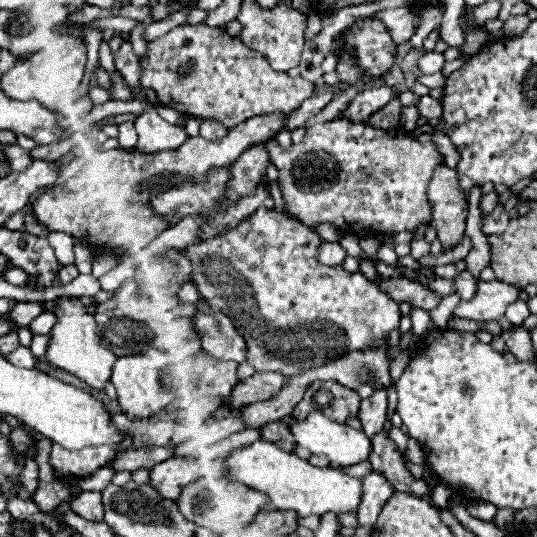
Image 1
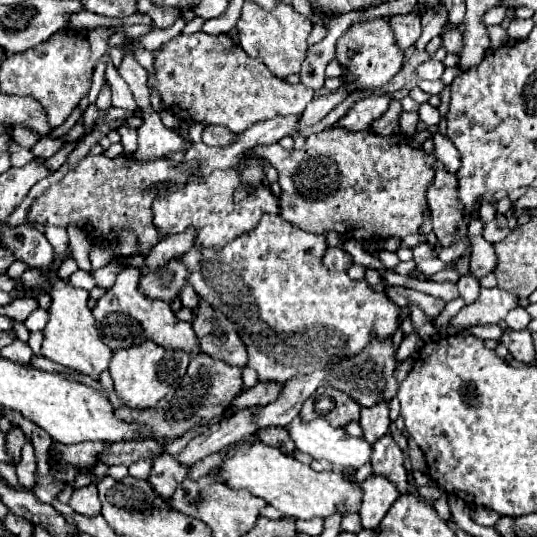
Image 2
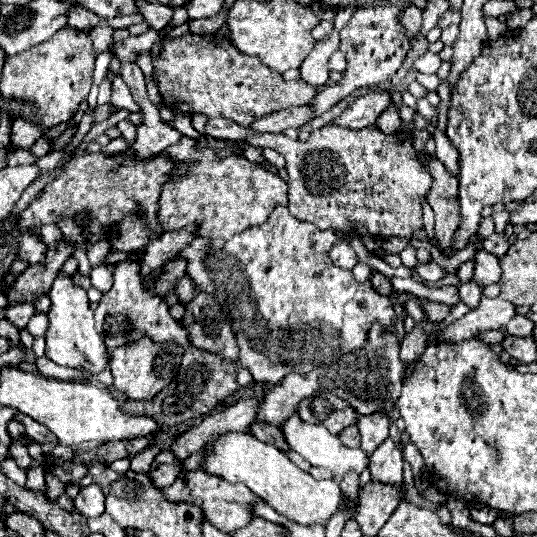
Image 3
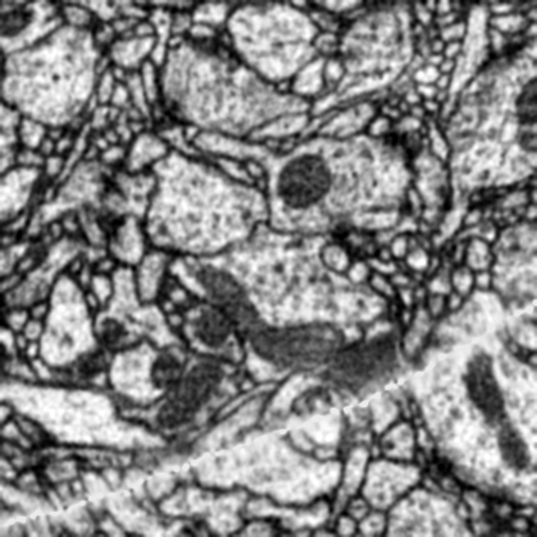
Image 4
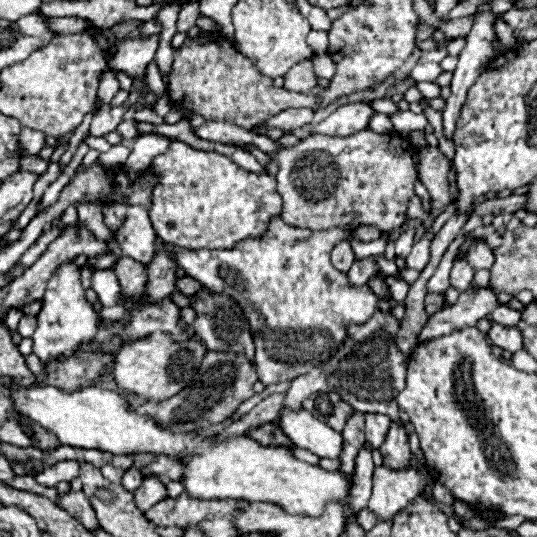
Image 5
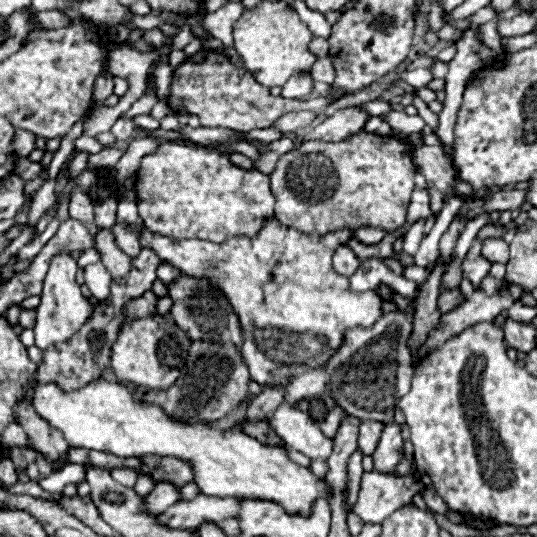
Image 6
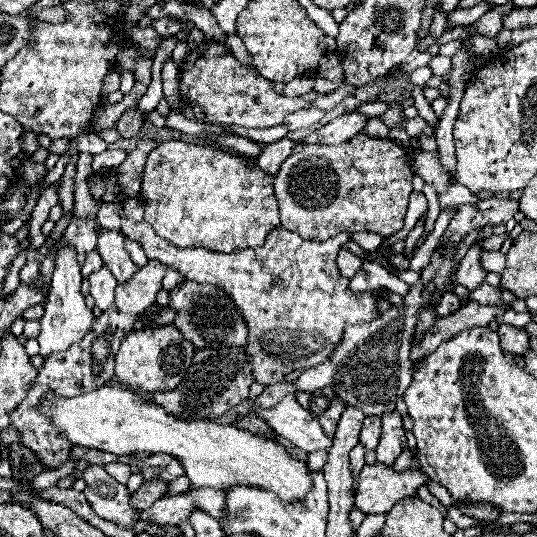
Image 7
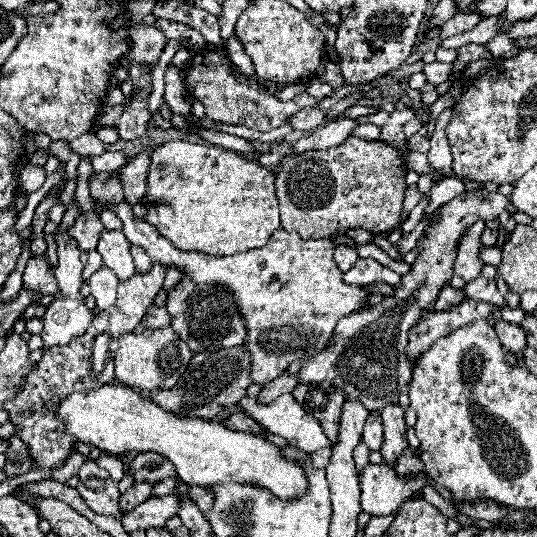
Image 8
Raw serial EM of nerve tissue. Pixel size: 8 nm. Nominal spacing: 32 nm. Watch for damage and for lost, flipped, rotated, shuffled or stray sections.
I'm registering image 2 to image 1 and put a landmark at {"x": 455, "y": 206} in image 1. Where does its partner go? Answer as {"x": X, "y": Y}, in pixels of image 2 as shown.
{"x": 457, "y": 212}

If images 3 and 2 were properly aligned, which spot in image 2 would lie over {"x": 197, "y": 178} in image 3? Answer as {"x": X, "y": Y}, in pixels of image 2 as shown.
{"x": 187, "y": 188}

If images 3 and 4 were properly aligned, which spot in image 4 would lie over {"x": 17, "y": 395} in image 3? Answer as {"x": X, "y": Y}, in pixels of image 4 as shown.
{"x": 8, "y": 395}

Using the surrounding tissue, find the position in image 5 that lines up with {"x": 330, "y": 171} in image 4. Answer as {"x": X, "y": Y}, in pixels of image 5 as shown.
{"x": 341, "y": 165}

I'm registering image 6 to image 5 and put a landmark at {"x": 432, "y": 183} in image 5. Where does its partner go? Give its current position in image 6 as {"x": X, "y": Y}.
{"x": 434, "y": 180}

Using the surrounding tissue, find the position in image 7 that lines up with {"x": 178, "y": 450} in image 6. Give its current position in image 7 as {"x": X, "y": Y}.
{"x": 172, "y": 446}

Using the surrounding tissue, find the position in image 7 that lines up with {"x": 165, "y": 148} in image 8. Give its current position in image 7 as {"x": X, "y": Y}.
{"x": 161, "y": 147}

